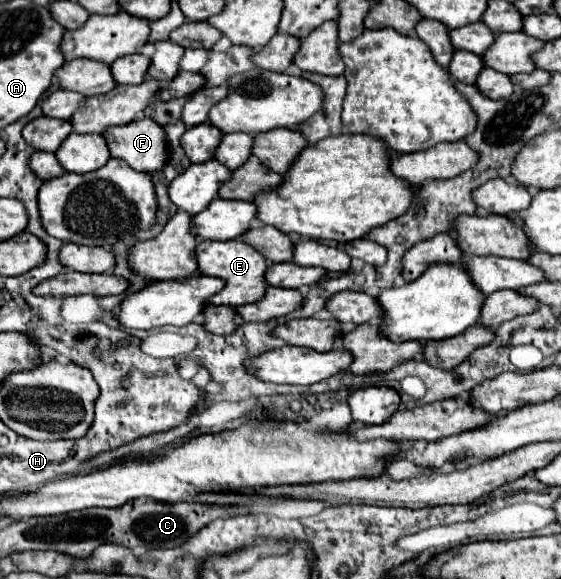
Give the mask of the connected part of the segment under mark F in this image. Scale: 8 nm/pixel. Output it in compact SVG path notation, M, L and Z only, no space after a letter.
M151 118L133 120L103 132L111 158L125 160L133 170L155 172L167 162L165 130Z

